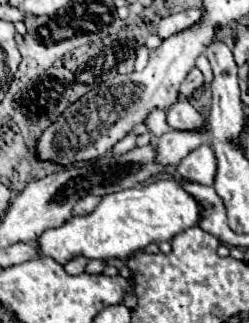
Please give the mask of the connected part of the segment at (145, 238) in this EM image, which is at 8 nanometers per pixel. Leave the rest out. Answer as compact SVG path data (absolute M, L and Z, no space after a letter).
M156 180L140 188L126 188L108 194L100 200L96 210L88 216L74 216L56 230L46 230L40 240L40 254L54 258L58 264L66 264L76 256L84 258L128 258L136 250L146 248L152 242L170 242L176 234L198 226L200 204L188 194L176 180Z

